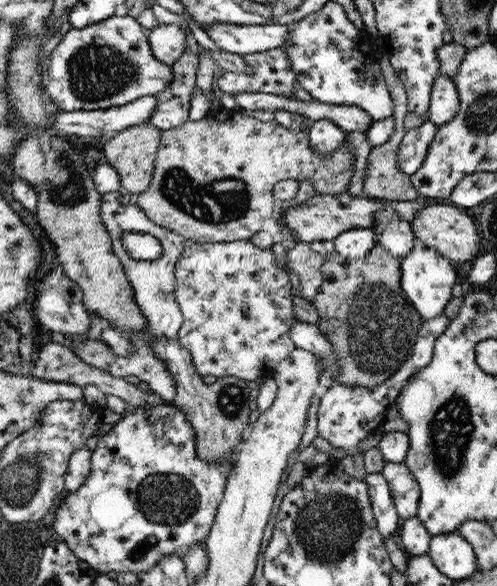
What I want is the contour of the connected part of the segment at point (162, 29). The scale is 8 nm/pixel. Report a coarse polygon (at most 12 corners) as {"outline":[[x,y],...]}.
{"outline":[[181,25],[150,30],[153,54],[171,66],[187,48]]}

